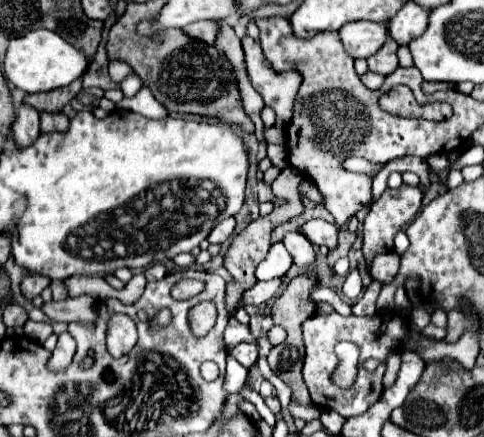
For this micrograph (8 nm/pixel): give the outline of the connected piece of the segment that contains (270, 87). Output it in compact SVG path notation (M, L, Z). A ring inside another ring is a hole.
M249 36L243 38L243 52L253 88L263 96L265 104L275 110L277 128L285 128L293 116L297 90L303 80L301 74L297 70L275 72L269 60L263 56L261 44Z

